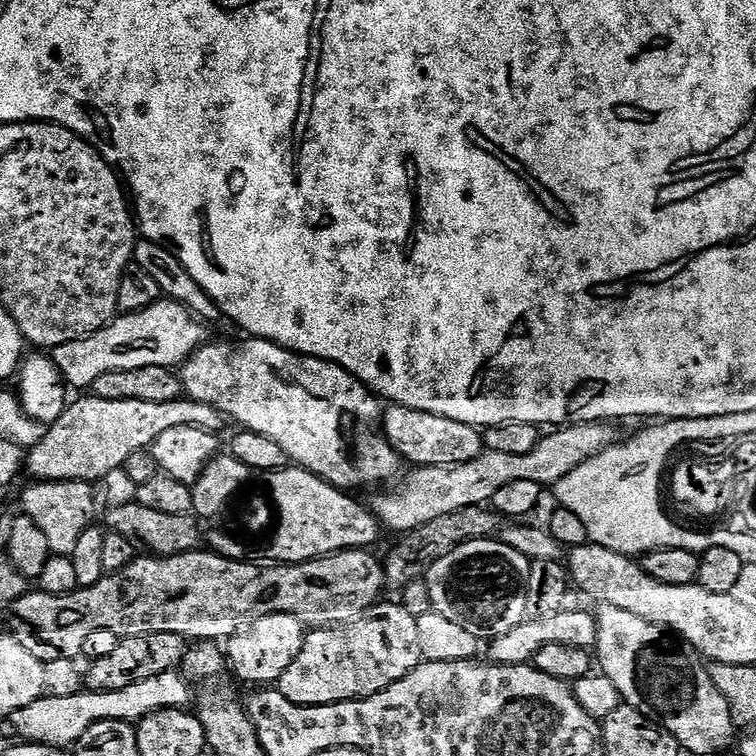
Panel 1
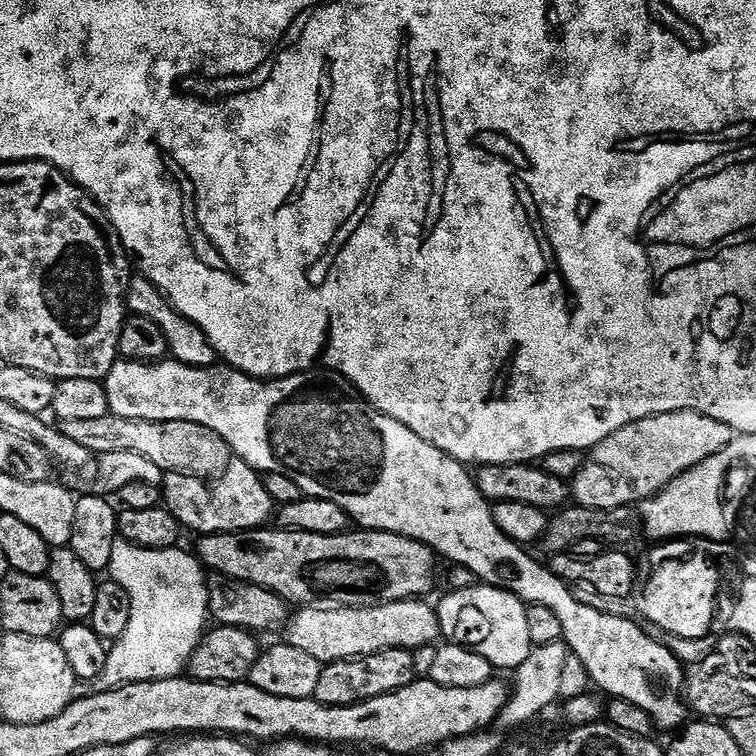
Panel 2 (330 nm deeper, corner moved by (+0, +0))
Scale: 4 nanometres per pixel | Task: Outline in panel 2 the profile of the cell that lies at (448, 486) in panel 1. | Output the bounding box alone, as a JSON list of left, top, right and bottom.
[570,412,734,508]

